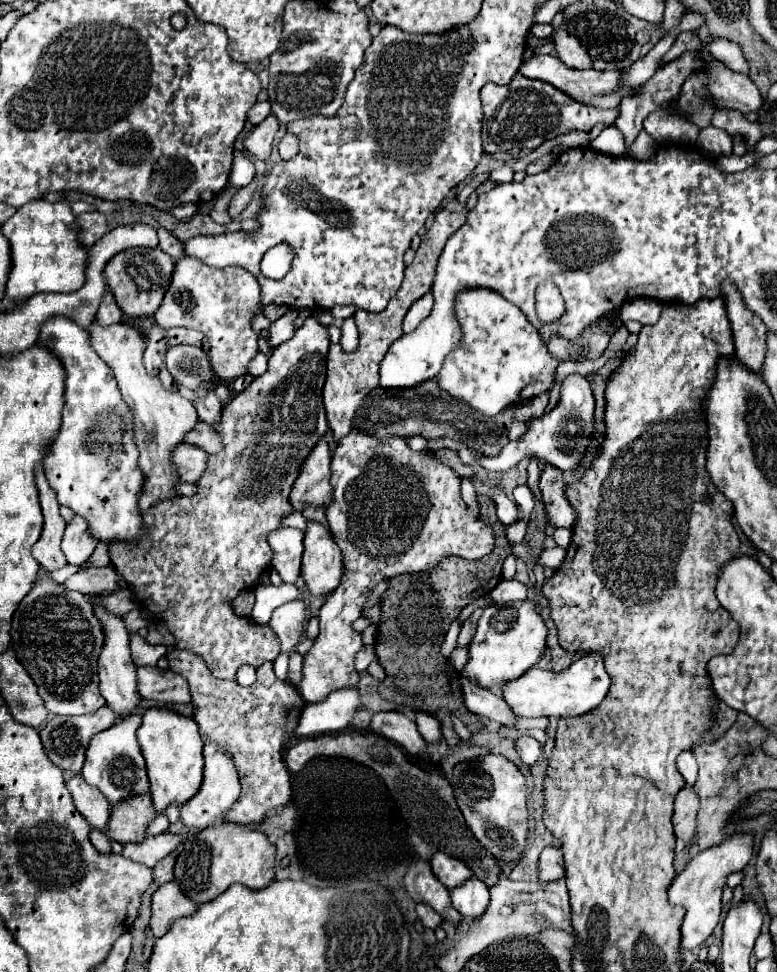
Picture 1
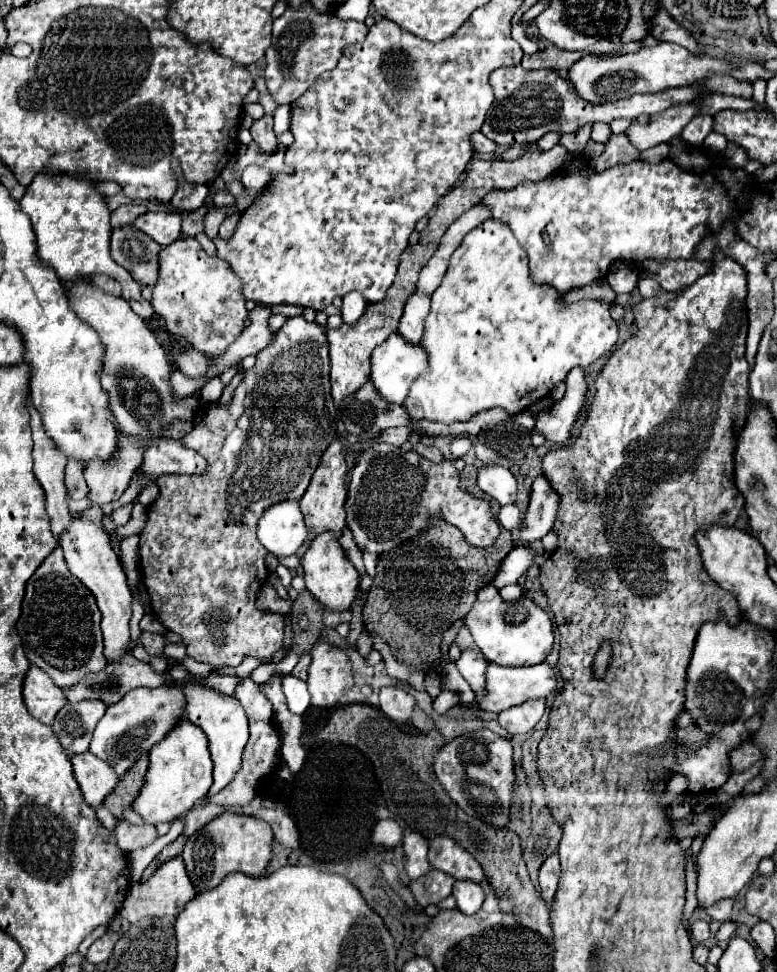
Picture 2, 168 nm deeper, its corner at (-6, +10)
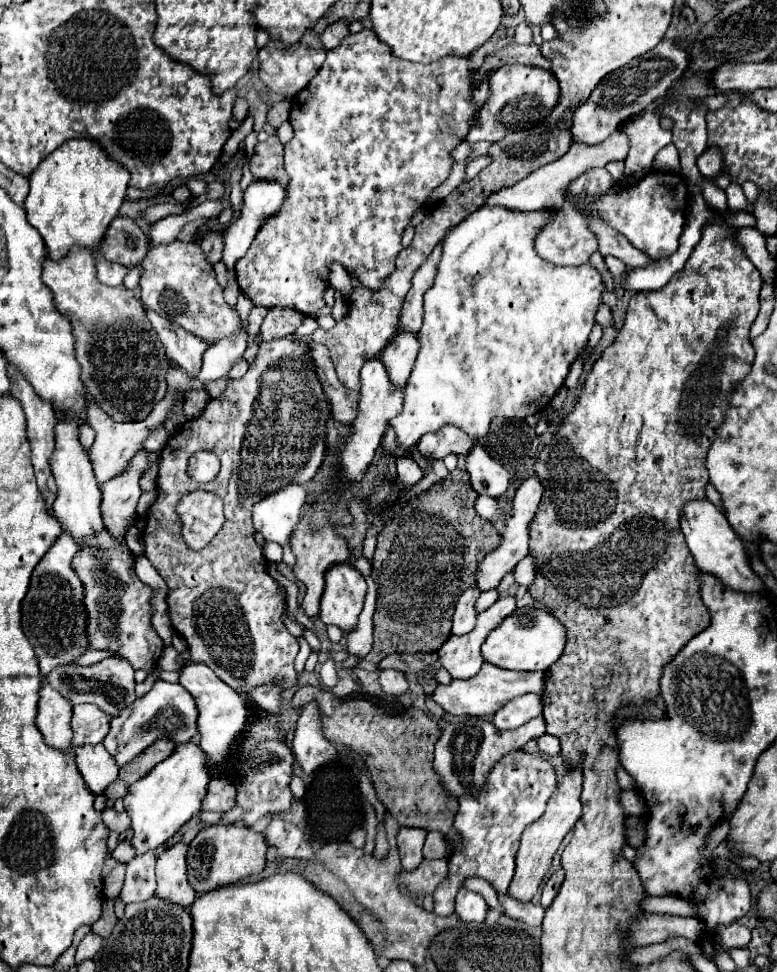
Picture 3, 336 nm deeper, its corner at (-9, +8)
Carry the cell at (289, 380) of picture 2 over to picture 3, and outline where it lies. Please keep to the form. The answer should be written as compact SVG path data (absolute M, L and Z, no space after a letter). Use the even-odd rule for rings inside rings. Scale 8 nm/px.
M288 334L272 342L260 342L256 360L250 364L248 372L238 380L230 380L224 394L210 400L202 416L182 424L160 452L160 474L156 484L158 498L146 514L146 526L142 534L146 544L144 556L168 586L166 602L170 620L174 630L180 632L180 636L184 636L188 642L190 660L210 666L216 676L236 688L236 692L244 692L246 688L268 682L278 682L284 688L296 686L294 658L298 654L298 640L286 630L282 622L284 592L268 576L262 546L254 542L256 530L252 524L252 508L258 500L278 492L288 484L306 484L314 478L326 450L328 418L330 402L316 376L316 366L312 364L312 358L308 358L308 344ZM198 450L214 452L222 464L214 482L204 486L192 482L186 474L188 458ZM198 488L216 492L216 496L220 496L224 502L226 516L222 530L208 546L202 548L202 552L194 552L188 548L188 544L184 544L184 538L180 536L180 520L176 516L176 504L184 498L184 494L196 492Z

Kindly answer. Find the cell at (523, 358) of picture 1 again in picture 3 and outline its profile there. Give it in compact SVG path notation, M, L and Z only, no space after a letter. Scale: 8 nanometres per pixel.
M484 206L476 212L472 212L466 220L462 220L446 238L444 242L444 252L442 252L442 260L438 264L438 276L434 280L434 286L426 292L424 296L424 324L418 332L418 340L420 340L420 352L414 364L414 370L408 378L406 384L406 396L404 396L404 408L402 412L390 420L390 426L394 428L398 442L402 448L412 450L420 438L428 432L436 432L446 424L454 424L458 428L462 428L472 440L484 438L488 432L488 424L492 418L502 416L502 418L526 418L530 414L538 414L544 408L548 408L548 404L552 402L554 394L564 386L564 380L568 376L570 366L584 354L584 358L588 360L594 350L588 346L588 336L596 324L596 312L602 304L602 294L604 294L604 284L600 274L590 266L568 266L568 268L560 268L560 266L552 266L548 262L544 262L536 250L534 250L534 236L536 232L540 232L540 228L546 224L550 210L536 210L536 212L512 212L506 208L498 208L498 206Z

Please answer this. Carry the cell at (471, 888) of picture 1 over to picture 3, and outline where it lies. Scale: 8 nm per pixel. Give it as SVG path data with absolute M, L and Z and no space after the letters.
M462 888L458 892L456 914L460 916L460 920L464 920L464 922L484 922L486 910L488 910L488 904L480 894L470 892L466 888Z

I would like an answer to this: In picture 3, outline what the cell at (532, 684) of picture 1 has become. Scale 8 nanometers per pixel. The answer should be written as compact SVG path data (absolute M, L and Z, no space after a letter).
M484 664L482 670L474 680L452 680L448 686L440 684L432 698L444 708L444 712L452 716L490 716L500 710L500 706L508 704L508 700L514 700L516 696L536 692L544 692L544 672L514 672L514 670L504 670L496 668L492 664Z

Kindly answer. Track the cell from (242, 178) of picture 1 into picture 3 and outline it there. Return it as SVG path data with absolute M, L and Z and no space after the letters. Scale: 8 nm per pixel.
M252 180L244 192L244 208L226 232L222 260L228 268L234 268L236 260L250 248L262 220L274 214L284 202L284 188L276 180Z

